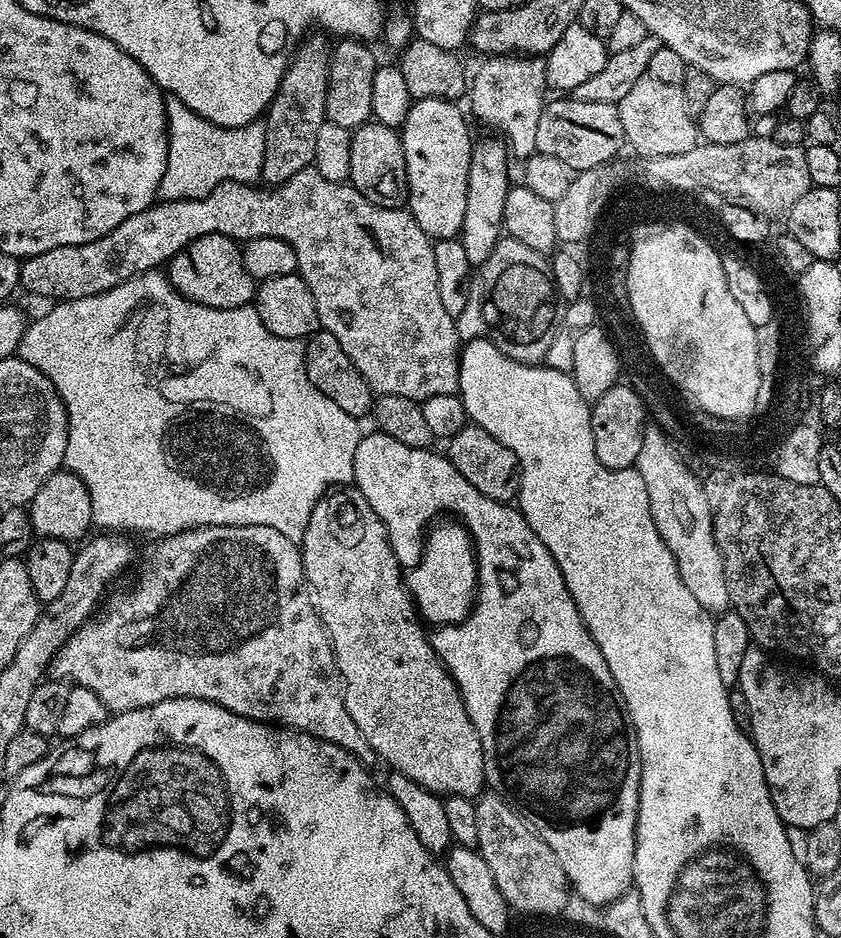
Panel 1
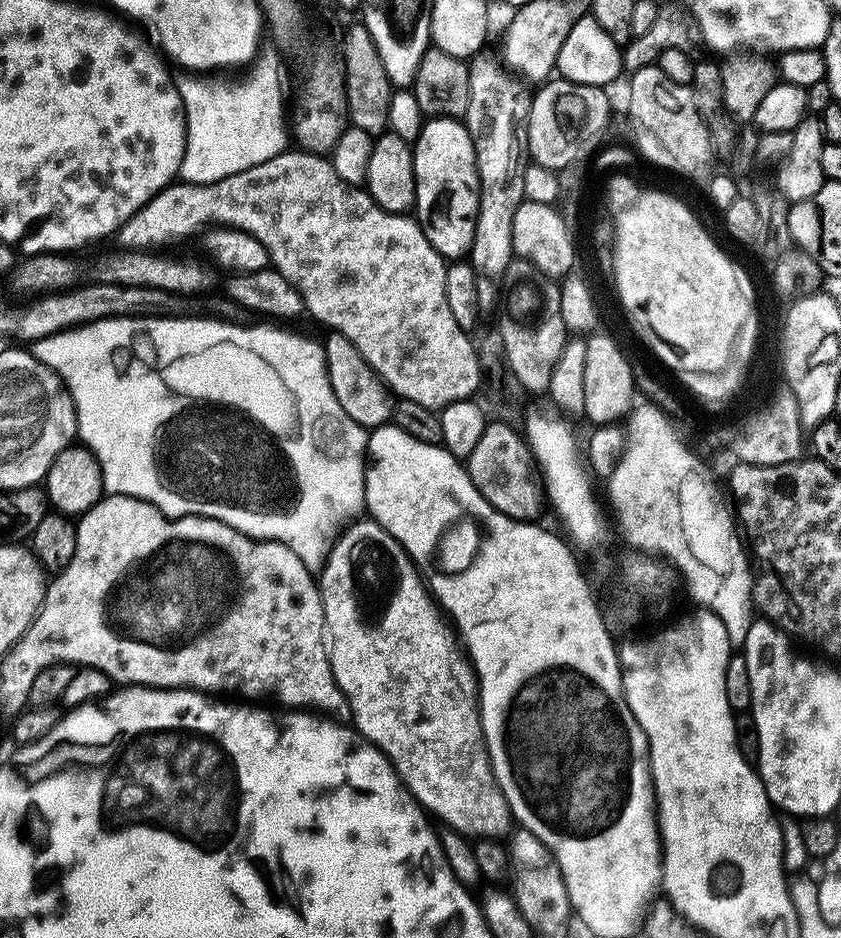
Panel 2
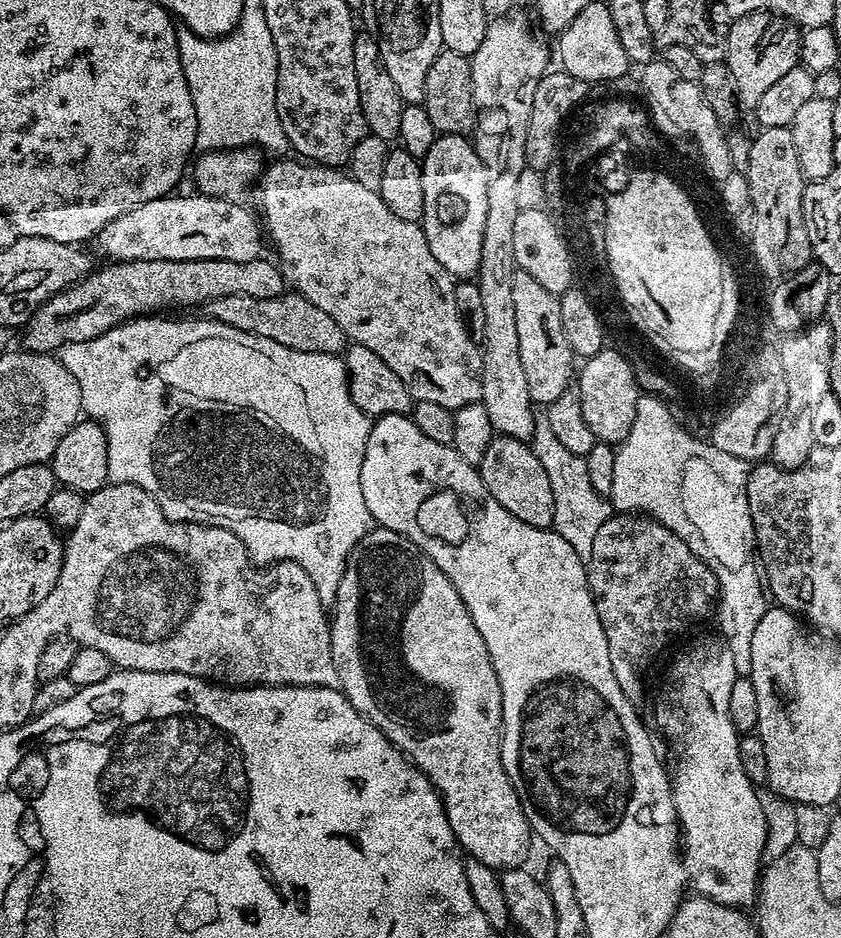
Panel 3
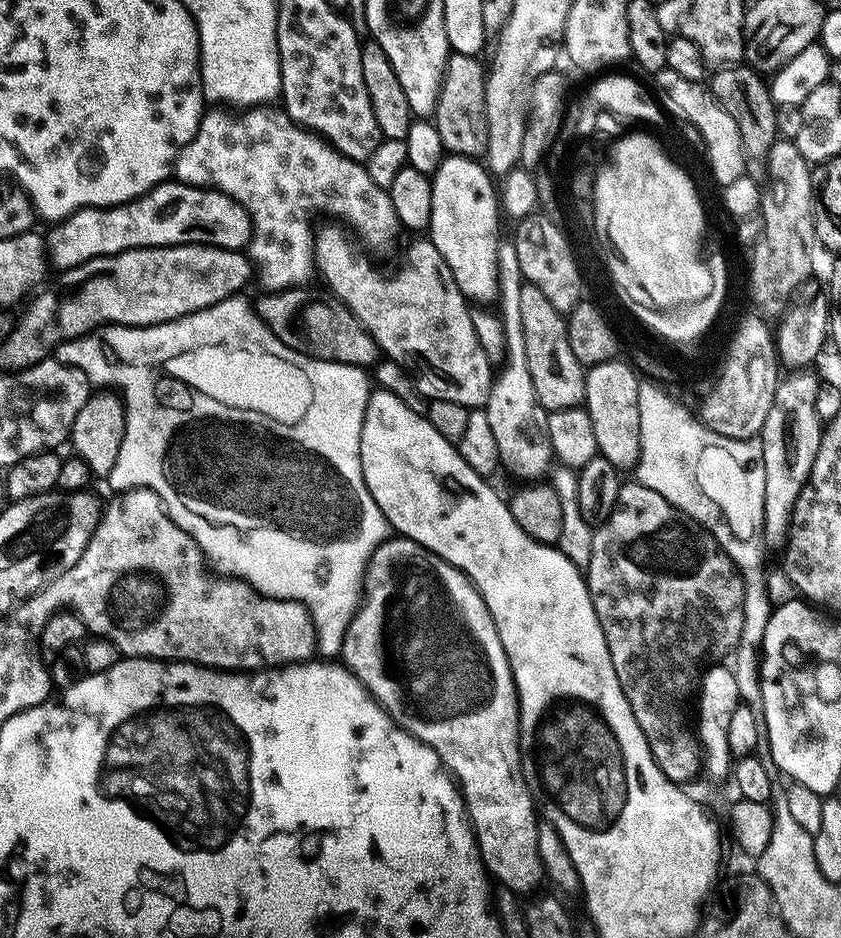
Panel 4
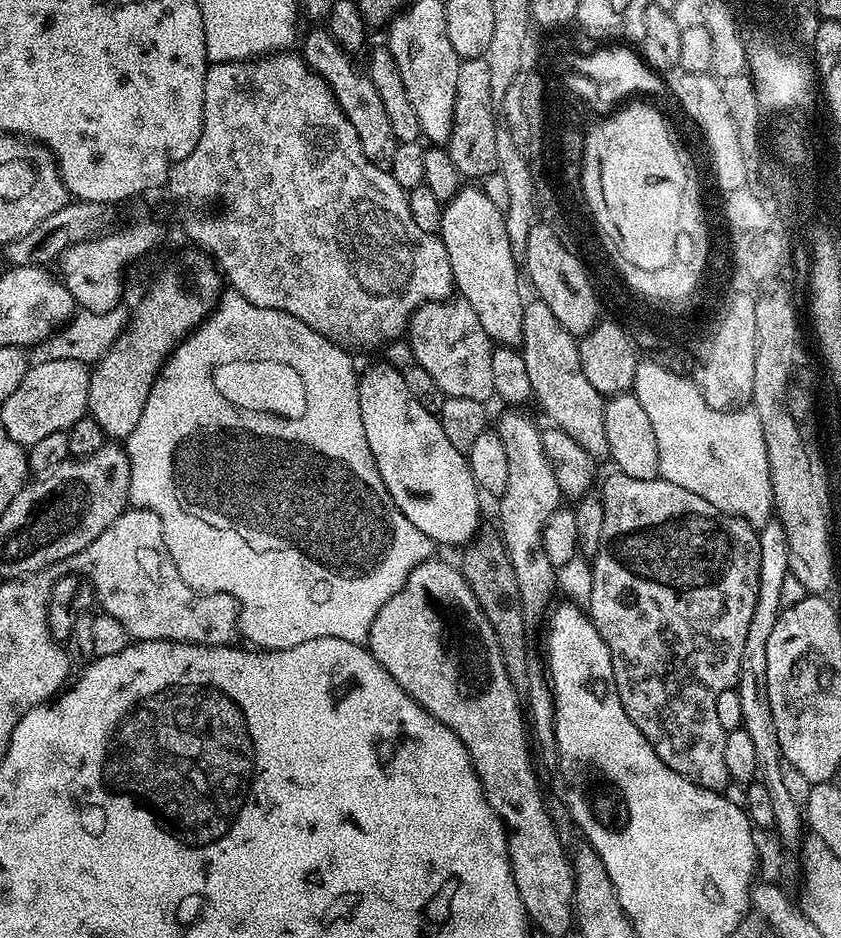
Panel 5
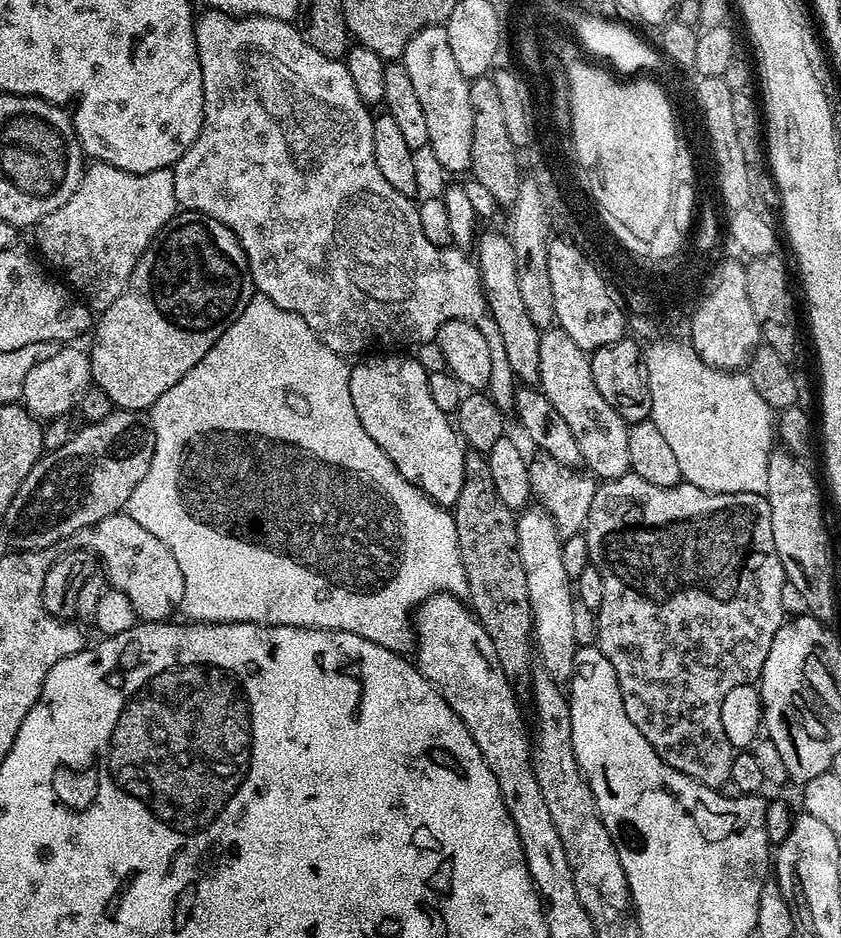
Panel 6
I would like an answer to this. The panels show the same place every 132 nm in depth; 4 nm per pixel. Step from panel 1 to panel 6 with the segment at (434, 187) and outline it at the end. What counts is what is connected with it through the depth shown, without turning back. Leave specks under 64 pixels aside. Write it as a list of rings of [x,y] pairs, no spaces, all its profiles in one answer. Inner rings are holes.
[[[481,231],[474,245],[474,260],[480,269],[480,281],[488,303],[488,315],[494,318],[498,334],[502,334],[502,346],[506,346],[506,359],[510,361],[510,370],[514,370],[517,381],[528,386],[535,385],[540,378],[538,346],[541,329],[534,326],[534,321],[530,319],[530,313],[526,311],[526,306],[522,302],[522,294],[518,290],[514,250],[507,235],[503,231]]]

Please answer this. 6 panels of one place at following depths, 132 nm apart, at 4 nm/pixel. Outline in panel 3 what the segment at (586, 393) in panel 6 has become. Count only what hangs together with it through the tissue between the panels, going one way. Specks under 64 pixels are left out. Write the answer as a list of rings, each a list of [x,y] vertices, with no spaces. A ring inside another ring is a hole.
[[[517,270],[514,274],[514,318],[516,319],[518,325],[518,354],[522,354],[522,370],[526,374],[526,386],[530,390],[530,398],[532,399],[533,405],[536,406],[547,406],[553,404],[558,398],[562,398],[564,392],[569,391],[574,384],[574,364],[572,368],[572,363],[574,363],[574,357],[572,351],[570,350],[570,342],[566,342],[566,333],[562,330],[562,310],[560,309],[560,297],[557,293],[551,292],[550,290],[545,290],[535,278],[530,278],[530,274],[521,272]]]

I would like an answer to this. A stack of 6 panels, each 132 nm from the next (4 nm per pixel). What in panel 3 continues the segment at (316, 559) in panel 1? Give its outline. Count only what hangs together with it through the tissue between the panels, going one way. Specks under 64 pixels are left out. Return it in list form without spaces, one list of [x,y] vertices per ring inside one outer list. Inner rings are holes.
[[[373,527],[371,532],[358,542],[358,546],[348,556],[348,563],[344,566],[342,582],[338,584],[338,594],[334,611],[330,616],[332,625],[332,653],[334,666],[338,670],[339,687],[348,701],[362,715],[382,733],[388,741],[400,752],[404,753],[423,776],[428,777],[440,800],[444,803],[444,813],[450,822],[450,830],[454,830],[456,841],[468,856],[478,858],[478,862],[486,862],[486,866],[503,870],[518,868],[525,863],[528,856],[528,847],[534,844],[534,833],[528,824],[526,814],[520,805],[518,794],[502,766],[500,753],[500,722],[502,712],[502,698],[498,686],[498,676],[494,674],[494,666],[490,662],[490,654],[486,650],[486,642],[482,642],[482,634],[478,634],[478,626],[474,626],[474,618],[470,618],[470,610],[462,602],[458,590],[434,566],[434,562],[416,544],[411,544],[405,536],[389,528]]]

